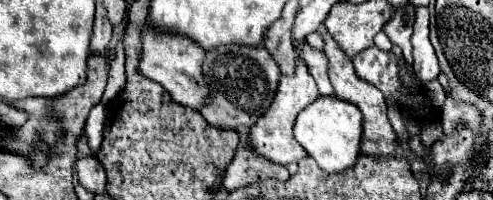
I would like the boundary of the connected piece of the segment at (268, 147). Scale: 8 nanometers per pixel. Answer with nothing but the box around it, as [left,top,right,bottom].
[250,55,318,165]

